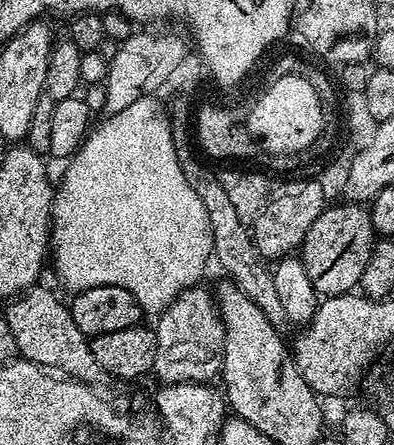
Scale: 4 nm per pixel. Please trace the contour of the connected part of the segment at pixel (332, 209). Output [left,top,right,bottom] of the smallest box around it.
[301,205,377,296]

